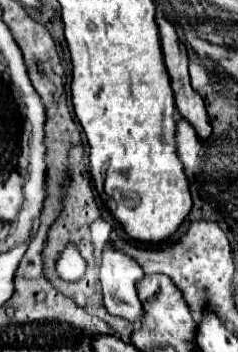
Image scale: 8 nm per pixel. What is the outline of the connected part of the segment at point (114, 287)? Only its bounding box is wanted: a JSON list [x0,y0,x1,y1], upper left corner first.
[100,245,146,325]

